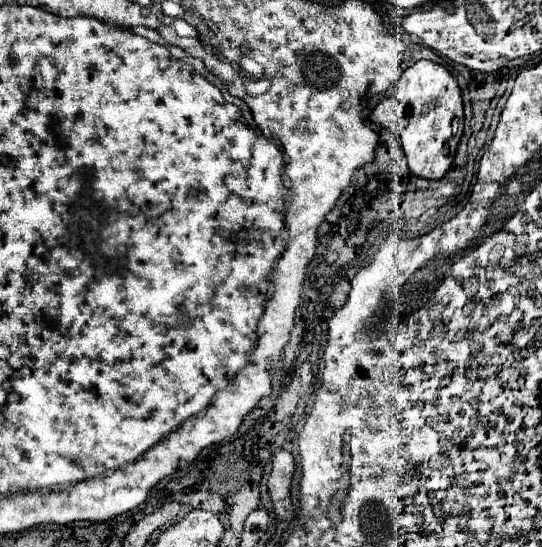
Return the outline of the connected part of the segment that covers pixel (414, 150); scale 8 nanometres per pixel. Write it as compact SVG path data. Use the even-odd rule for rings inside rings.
M416 61L396 83L394 93L398 105L398 137L402 141L408 167L414 175L426 179L442 179L454 161L458 141L462 137L462 91L454 75L434 61Z

